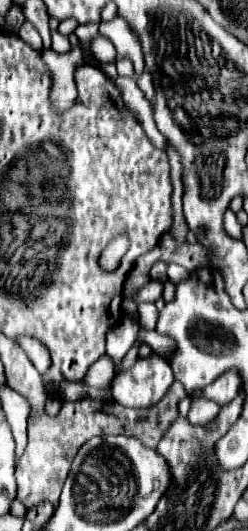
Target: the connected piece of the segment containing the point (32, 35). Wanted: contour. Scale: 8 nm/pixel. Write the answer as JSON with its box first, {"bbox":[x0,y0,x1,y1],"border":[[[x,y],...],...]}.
{"bbox":[18,20,43,50],"border":[[[26,20],[23,23],[18,34],[25,42],[27,42],[33,48],[38,50],[41,50],[43,48],[42,40],[39,36],[39,33],[29,21]]]}

